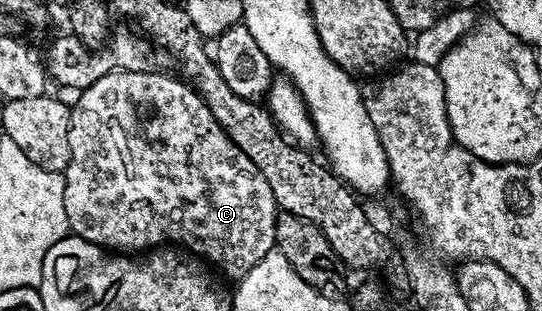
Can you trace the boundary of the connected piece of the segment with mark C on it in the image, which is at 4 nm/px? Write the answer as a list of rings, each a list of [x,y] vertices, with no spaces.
[[[143,69],[112,71],[75,96],[76,104],[73,102],[70,107],[70,165],[62,172],[68,230],[73,235],[116,253],[144,253],[164,244],[179,245],[203,257],[217,272],[225,271],[232,281],[239,281],[246,273],[250,273],[250,269],[254,269],[258,261],[262,261],[262,257],[266,257],[266,253],[275,248],[278,214],[276,198],[270,189],[270,181],[262,177],[258,165],[254,165],[254,161],[250,161],[250,157],[246,157],[246,153],[242,153],[242,149],[238,149],[238,145],[224,132],[208,104],[201,99],[199,91],[189,86],[183,78],[180,79],[155,75],[154,72]]]

